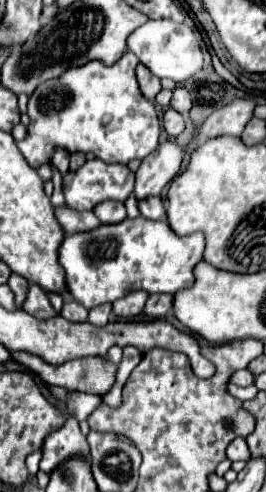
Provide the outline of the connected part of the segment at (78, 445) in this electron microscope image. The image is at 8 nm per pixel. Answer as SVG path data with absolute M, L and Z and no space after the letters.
M67 418L61 428L45 436L41 452L43 456L39 462L39 470L51 472L59 462L63 462L63 458L69 458L69 454L89 454L89 446L79 430L77 420Z

